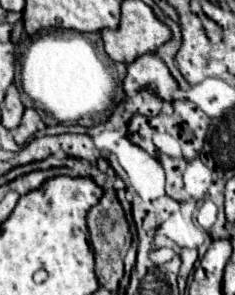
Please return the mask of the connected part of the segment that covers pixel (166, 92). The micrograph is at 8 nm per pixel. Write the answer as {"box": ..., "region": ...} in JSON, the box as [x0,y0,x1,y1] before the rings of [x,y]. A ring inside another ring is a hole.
{"box":[124,54,178,102],"region":[[[144,54],[142,58],[138,58],[128,66],[128,76],[124,80],[126,94],[138,92],[142,88],[154,88],[160,100],[174,102],[178,82],[156,54]]]}

